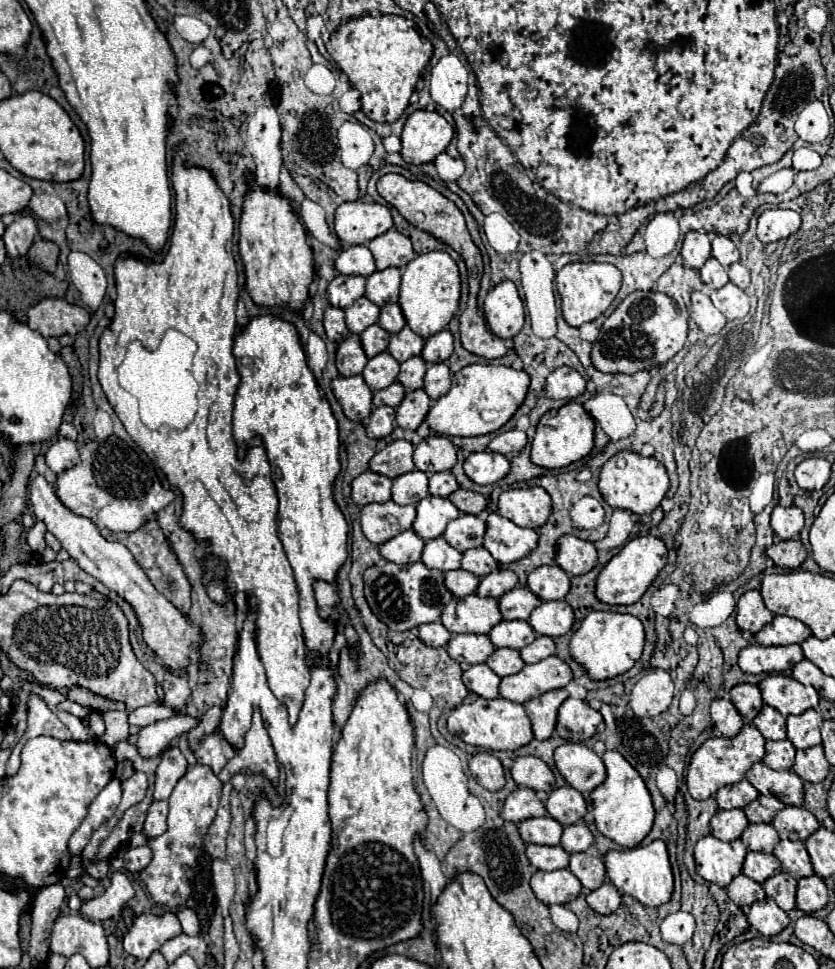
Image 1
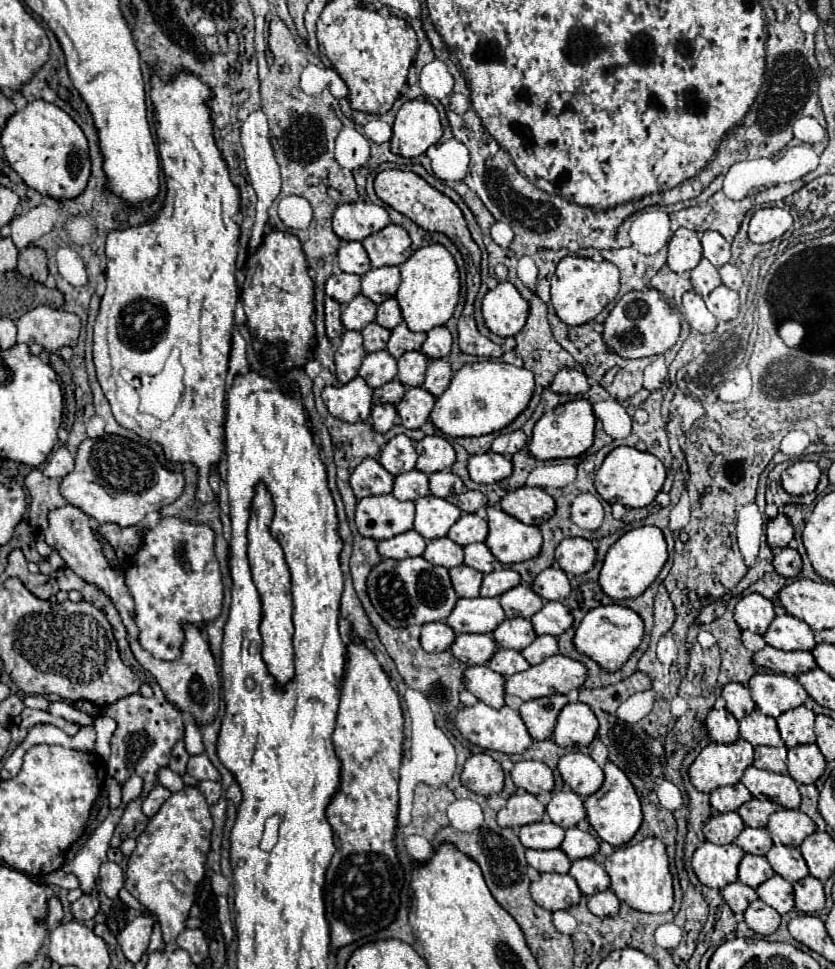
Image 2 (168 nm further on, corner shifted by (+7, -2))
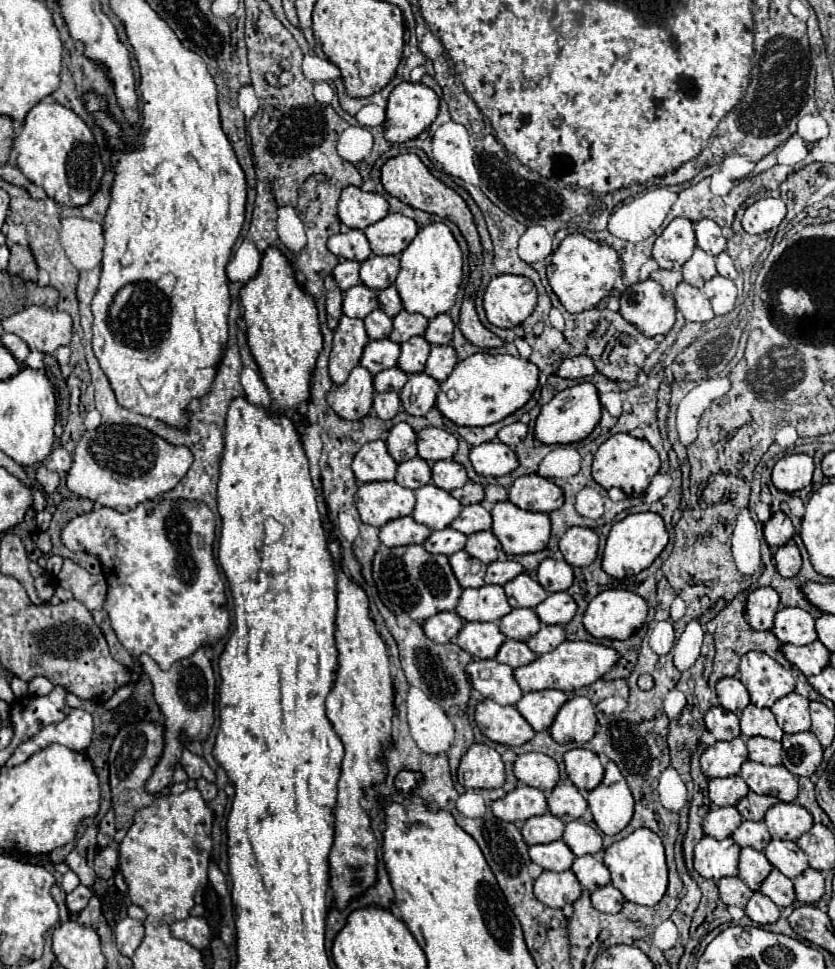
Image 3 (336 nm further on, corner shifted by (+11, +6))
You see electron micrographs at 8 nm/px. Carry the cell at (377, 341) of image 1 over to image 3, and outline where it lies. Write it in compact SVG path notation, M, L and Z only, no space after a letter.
M381 309L371 311L371 313L363 319L363 323L365 323L365 331L367 331L369 339L385 339L385 337L389 337L389 333L391 333L391 329L393 329L391 317L387 317Z

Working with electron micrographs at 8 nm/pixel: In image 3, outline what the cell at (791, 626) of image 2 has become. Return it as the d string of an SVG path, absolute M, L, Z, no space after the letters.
M799 607L779 609L771 631L781 643L791 643L791 645L809 645L817 639L815 619Z

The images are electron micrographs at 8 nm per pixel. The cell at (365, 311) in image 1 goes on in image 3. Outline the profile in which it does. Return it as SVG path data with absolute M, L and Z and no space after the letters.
M355 285L343 295L343 313L347 317L365 319L373 309L377 309L377 293L365 285Z

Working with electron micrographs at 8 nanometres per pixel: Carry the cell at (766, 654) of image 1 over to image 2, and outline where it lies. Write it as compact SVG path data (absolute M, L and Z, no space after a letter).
M769 645L761 651L757 651L755 663L763 665L775 673L785 673L791 677L817 669L817 663L815 663L815 657L811 651L779 651Z

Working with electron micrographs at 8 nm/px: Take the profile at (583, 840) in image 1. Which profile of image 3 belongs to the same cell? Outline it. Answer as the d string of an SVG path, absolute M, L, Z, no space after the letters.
M569 821L565 825L563 841L567 843L567 847L577 857L601 851L601 835L599 835L599 831L595 831L591 825L581 823L581 821Z

